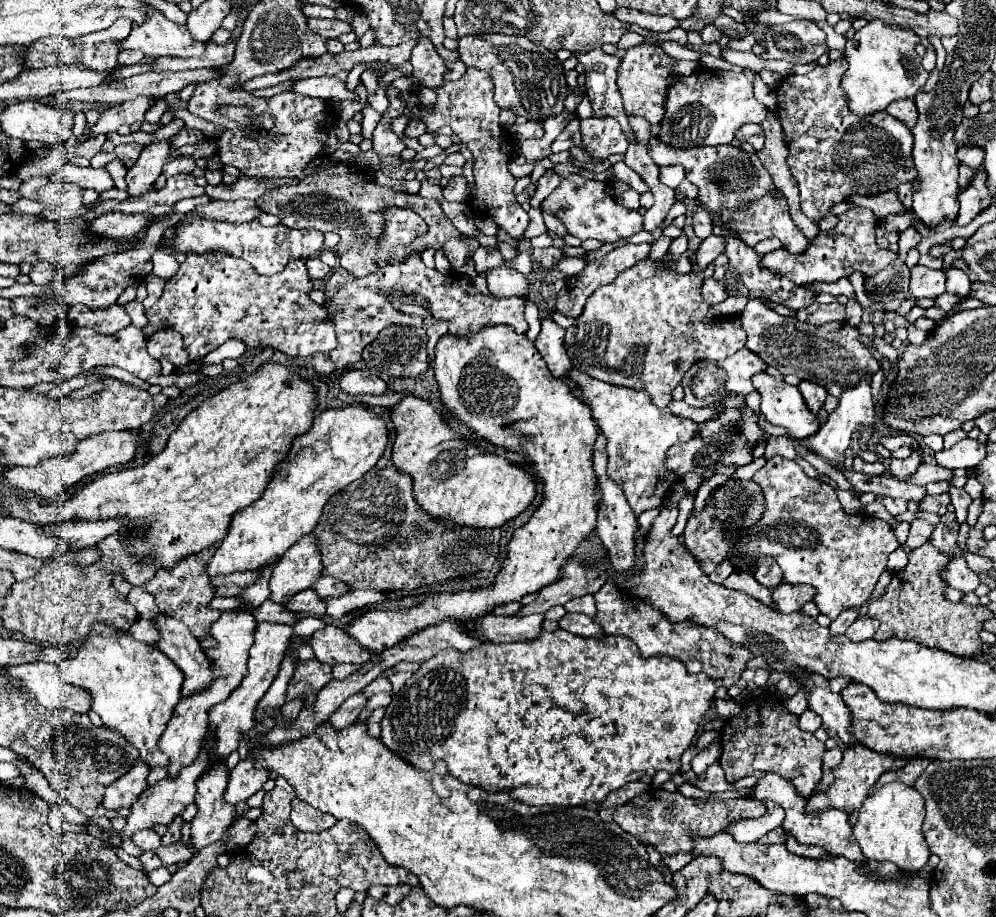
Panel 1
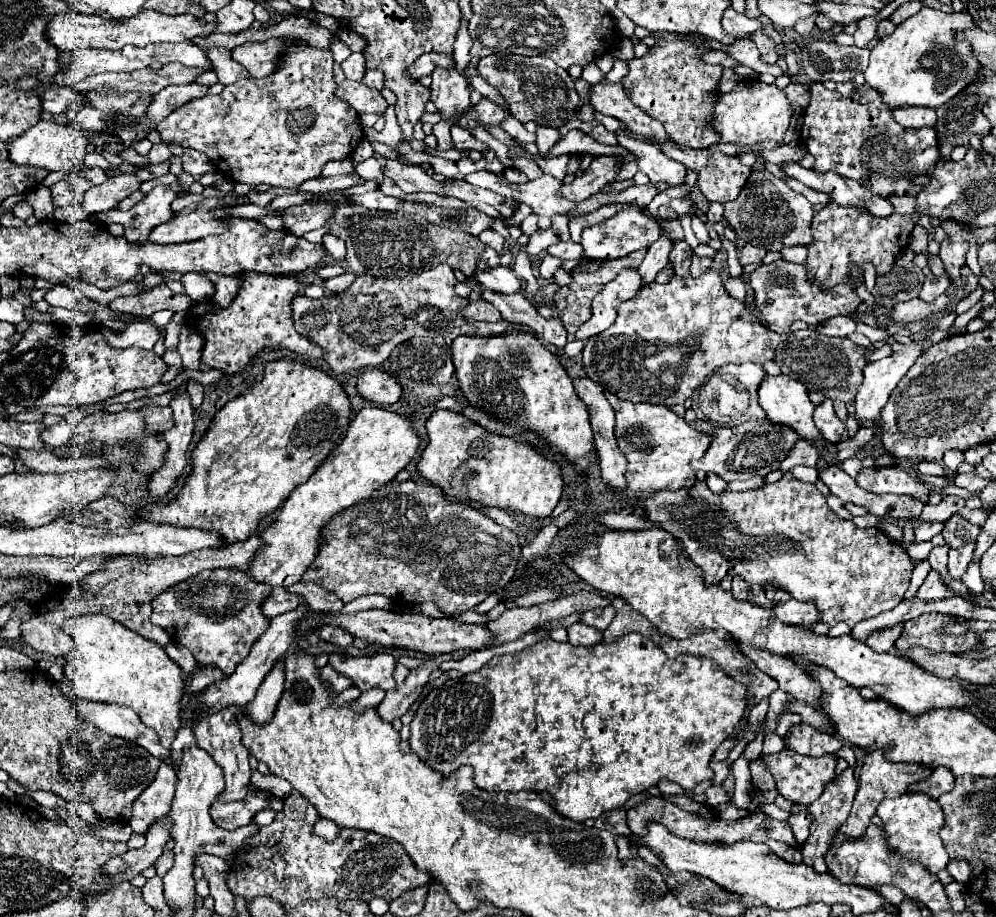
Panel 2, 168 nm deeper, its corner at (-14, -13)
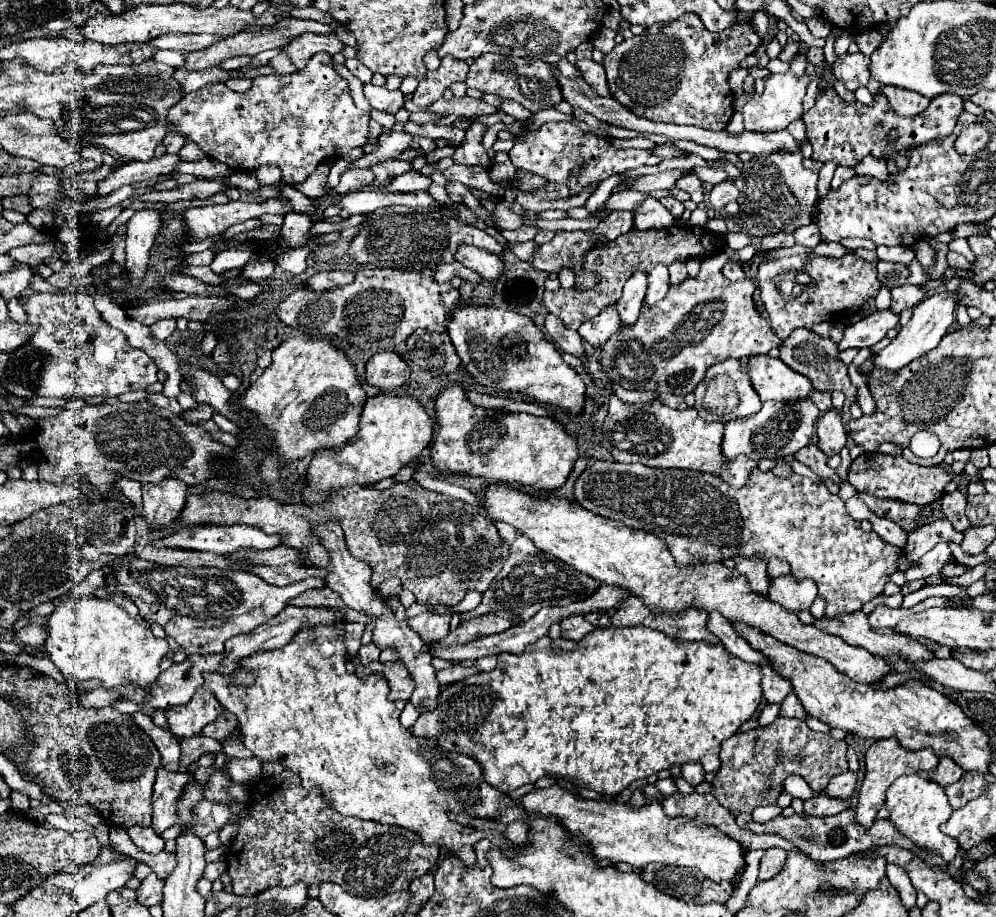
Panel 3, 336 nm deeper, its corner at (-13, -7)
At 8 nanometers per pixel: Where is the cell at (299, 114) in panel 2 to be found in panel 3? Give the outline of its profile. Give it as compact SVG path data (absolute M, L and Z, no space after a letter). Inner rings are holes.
M317 53L309 59L309 65L293 75L265 75L253 81L247 93L235 93L225 83L205 85L185 95L179 105L169 111L167 131L179 131L189 141L197 143L201 151L215 161L229 165L233 171L255 169L261 165L277 165L283 171L285 181L303 183L311 171L327 161L343 157L353 147L365 147L369 143L369 113L357 109L349 93L347 81L335 73L333 59L327 53Z

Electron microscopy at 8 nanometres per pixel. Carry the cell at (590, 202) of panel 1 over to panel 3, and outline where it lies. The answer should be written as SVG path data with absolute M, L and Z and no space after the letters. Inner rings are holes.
M645 199L643 205L635 211L635 227L637 229L665 229L675 223L675 217L657 201Z

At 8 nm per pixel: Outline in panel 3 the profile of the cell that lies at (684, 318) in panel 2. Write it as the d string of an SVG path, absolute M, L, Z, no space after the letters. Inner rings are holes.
M723 253L703 261L699 275L669 287L669 293L655 307L643 307L637 325L619 329L599 349L599 363L605 375L625 389L663 391L687 395L703 381L707 369L729 357L747 359L769 353L781 345L771 325L753 305L755 281L745 277L737 283L721 277Z

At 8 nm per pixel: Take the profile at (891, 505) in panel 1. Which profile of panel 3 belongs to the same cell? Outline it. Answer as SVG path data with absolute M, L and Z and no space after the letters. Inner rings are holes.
M937 519L933 523L923 525L921 529L909 533L907 537L907 547L903 547L905 557L899 563L899 571L907 571L913 563L917 563L927 551L931 551L937 543L955 543L961 545L963 541L963 533L955 531L953 525L949 525L949 521L945 519Z

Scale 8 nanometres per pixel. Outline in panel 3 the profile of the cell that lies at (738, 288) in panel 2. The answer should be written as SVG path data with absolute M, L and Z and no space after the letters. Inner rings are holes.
M729 259L729 261L723 265L721 273L723 273L723 275L729 279L729 281L739 281L741 277L745 277L743 267L741 267L737 261L733 261L733 259Z

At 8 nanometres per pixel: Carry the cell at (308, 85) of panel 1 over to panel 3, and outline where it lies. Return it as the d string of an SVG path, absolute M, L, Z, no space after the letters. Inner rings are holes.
M367 83L363 87L363 91L365 91L365 97L371 103L371 107L375 107L375 109L379 109L383 113L395 115L405 103L405 95L399 89L389 91L387 87L375 87L375 85Z

